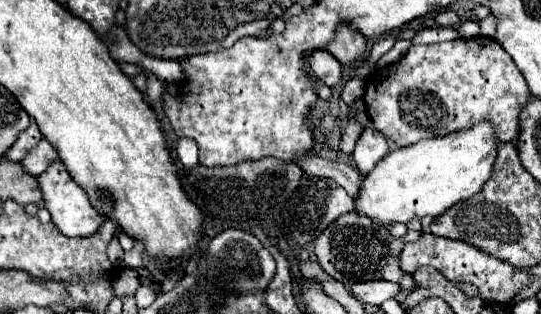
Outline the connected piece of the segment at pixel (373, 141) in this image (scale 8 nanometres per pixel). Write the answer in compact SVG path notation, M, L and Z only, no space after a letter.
M368 122L352 152L358 170L362 174L368 174L376 166L376 162L380 162L386 154L388 154L388 140L374 128L372 122Z

